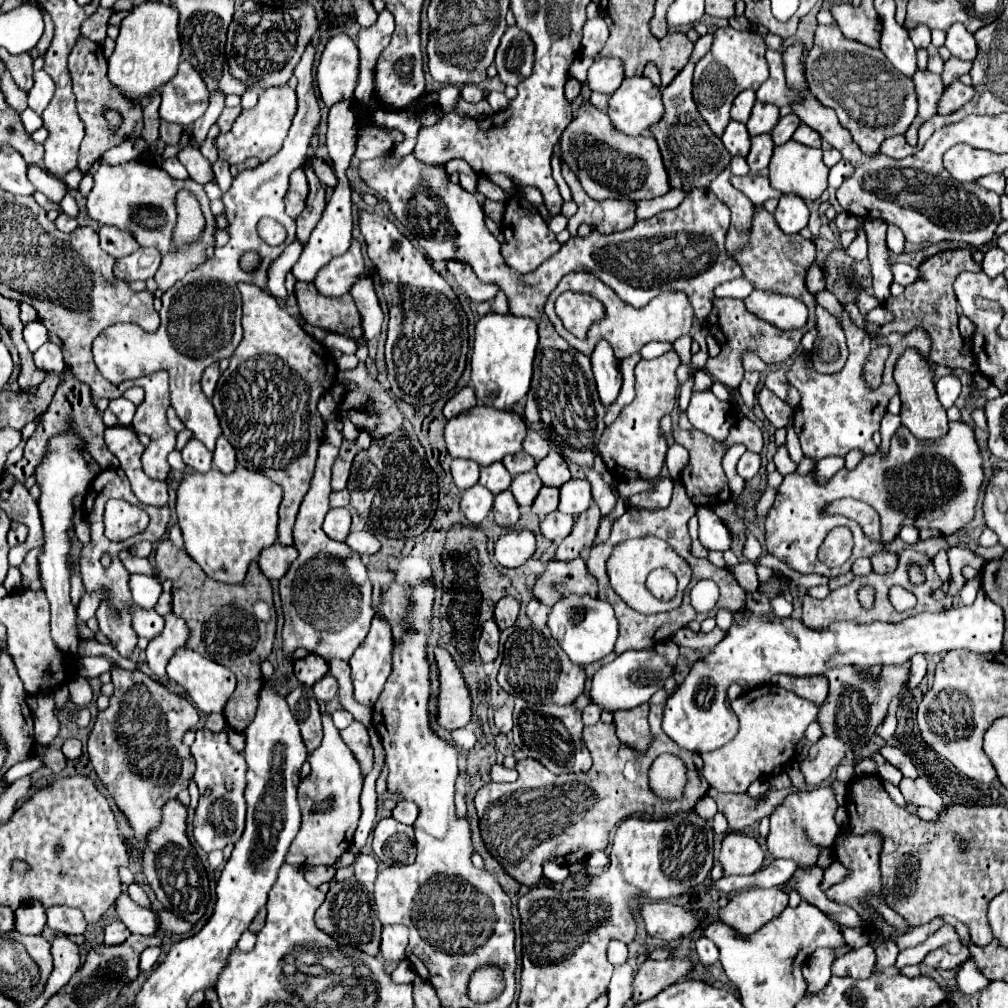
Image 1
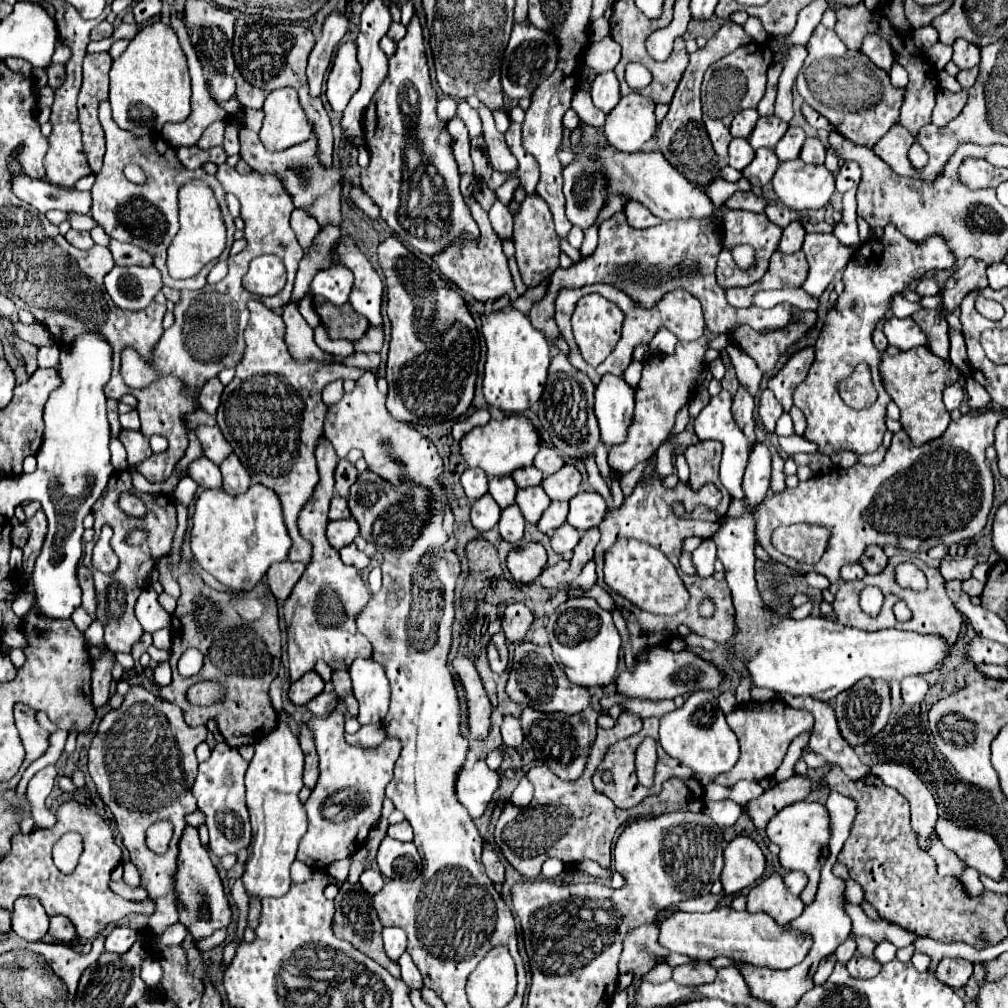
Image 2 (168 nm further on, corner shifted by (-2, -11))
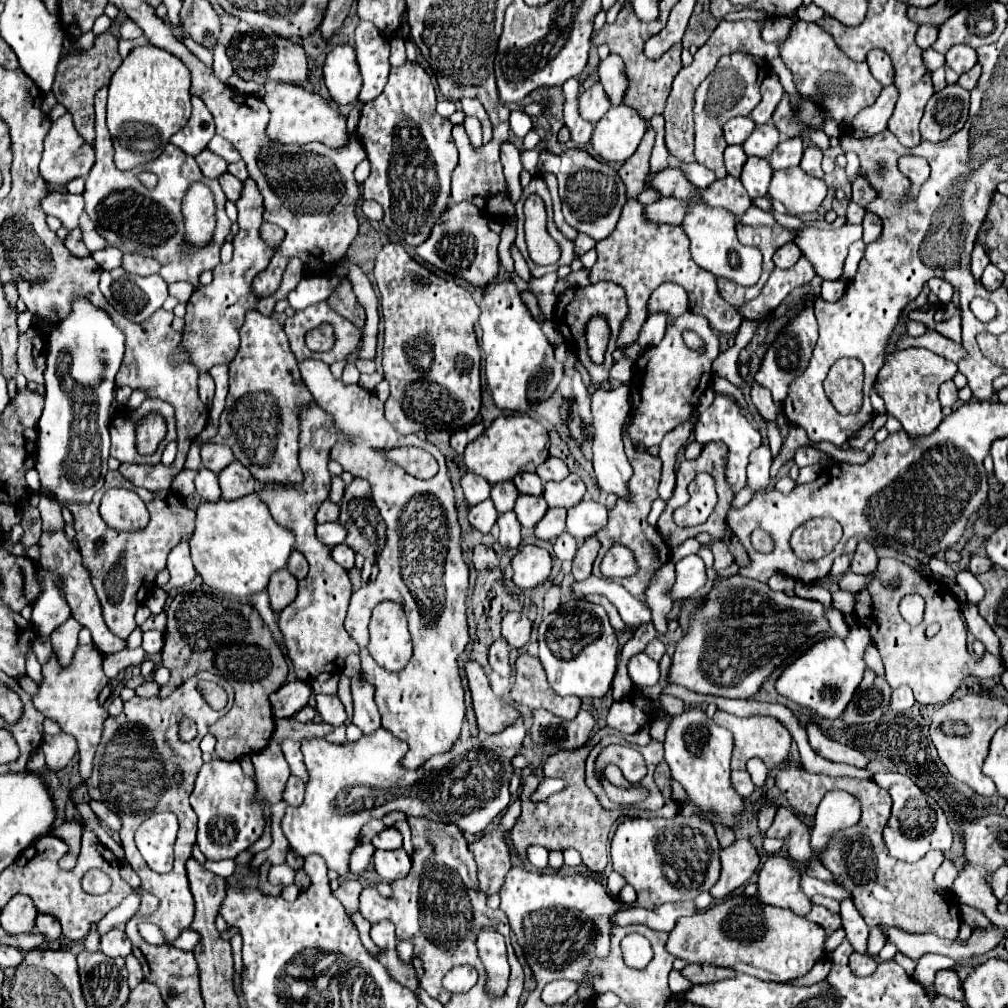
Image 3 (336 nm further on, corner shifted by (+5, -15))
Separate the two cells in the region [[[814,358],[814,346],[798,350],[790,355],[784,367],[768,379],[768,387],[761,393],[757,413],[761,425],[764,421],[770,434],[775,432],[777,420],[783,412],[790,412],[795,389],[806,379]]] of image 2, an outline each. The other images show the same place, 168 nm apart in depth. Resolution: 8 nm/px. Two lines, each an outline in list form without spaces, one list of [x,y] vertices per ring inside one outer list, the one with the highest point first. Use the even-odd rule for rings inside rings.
[[[814,346],[798,350],[790,355],[784,367],[768,379],[767,388],[774,393],[784,412],[790,412],[795,389],[806,379],[814,358]]]
[[[764,389],[761,394],[759,401],[760,406],[757,411],[760,418],[759,421],[761,425],[763,425],[762,421],[764,421],[766,429],[770,431],[770,434],[773,434],[775,432],[777,420],[782,416],[784,409],[770,389]]]

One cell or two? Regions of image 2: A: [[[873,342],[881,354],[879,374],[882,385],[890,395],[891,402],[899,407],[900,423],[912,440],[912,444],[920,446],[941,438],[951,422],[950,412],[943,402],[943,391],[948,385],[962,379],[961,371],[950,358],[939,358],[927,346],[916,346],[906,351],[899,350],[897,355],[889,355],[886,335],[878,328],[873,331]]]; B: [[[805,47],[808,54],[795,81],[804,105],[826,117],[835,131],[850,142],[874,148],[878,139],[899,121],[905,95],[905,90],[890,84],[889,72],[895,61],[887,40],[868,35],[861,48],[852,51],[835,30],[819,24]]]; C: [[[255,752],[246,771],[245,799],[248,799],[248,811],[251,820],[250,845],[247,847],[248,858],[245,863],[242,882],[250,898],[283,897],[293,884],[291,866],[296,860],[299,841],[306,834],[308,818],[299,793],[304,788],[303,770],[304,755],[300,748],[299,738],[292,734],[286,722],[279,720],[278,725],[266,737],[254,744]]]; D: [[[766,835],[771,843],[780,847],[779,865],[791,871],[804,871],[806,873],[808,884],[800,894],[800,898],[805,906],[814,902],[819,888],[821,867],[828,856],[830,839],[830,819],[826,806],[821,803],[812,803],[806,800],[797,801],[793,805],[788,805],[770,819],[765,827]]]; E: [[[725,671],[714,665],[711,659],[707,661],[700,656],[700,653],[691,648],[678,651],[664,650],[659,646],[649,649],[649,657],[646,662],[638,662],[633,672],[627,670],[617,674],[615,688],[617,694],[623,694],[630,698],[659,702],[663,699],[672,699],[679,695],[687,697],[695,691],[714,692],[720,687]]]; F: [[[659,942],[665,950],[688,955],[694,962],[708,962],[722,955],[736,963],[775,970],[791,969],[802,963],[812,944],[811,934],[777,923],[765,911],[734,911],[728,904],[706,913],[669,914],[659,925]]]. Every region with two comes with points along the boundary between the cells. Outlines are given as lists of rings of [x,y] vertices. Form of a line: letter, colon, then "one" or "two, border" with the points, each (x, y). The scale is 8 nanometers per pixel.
A: one
B: two, border (858, 50), (863, 52), (879, 68), (888, 72)
C: one
D: one
E: one
F: one

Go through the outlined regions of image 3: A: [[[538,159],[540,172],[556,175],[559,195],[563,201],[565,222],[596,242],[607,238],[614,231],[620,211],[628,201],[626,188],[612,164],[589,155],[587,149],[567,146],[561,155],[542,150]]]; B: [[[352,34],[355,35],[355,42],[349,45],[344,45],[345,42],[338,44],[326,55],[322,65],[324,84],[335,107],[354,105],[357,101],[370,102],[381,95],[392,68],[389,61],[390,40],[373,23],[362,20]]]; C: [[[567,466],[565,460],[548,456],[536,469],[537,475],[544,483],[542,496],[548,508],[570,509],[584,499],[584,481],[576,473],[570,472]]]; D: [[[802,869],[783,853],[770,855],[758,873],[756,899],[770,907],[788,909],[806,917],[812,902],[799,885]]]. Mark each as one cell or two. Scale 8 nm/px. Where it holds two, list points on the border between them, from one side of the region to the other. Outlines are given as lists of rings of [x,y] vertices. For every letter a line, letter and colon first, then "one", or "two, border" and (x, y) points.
A: one
B: two, border (352, 43), (361, 79), (361, 86), (357, 95), (358, 100)
C: two, border (569, 471), (559, 480), (547, 480), (544, 483)
D: one

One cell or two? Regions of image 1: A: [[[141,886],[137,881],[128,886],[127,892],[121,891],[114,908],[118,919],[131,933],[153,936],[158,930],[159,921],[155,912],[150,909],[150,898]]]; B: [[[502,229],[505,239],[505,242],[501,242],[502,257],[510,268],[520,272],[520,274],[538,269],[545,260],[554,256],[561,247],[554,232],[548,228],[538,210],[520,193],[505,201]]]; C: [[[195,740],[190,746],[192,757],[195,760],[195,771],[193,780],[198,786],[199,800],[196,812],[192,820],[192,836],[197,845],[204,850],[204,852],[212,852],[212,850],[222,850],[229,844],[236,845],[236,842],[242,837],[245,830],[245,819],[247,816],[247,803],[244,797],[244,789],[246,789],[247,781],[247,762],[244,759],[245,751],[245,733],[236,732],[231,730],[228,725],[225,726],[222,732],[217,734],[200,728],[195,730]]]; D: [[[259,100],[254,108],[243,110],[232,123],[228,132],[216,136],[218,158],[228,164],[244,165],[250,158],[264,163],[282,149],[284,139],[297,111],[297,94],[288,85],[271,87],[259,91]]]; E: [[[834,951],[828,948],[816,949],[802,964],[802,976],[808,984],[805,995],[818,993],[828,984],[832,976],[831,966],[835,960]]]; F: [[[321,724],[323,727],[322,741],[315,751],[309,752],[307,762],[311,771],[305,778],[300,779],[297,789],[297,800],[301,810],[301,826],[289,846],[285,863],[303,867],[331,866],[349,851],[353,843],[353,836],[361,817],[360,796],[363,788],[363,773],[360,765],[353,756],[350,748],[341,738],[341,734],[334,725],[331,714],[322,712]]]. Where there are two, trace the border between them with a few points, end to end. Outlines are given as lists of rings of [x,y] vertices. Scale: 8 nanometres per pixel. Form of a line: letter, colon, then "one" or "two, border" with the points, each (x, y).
A: two, border (126, 893), (137, 903), (149, 909)
B: one
C: two, border (223, 730), (228, 743), (237, 752), (242, 753)
D: one
E: one
F: one

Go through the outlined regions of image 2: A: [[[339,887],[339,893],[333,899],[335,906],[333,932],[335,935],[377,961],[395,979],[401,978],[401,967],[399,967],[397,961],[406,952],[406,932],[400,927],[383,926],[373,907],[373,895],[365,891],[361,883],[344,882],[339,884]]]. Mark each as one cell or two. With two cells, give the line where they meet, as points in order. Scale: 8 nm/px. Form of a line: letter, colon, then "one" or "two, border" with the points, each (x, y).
A: two, border (383, 926), (380, 936), (384, 951), (396, 961)

